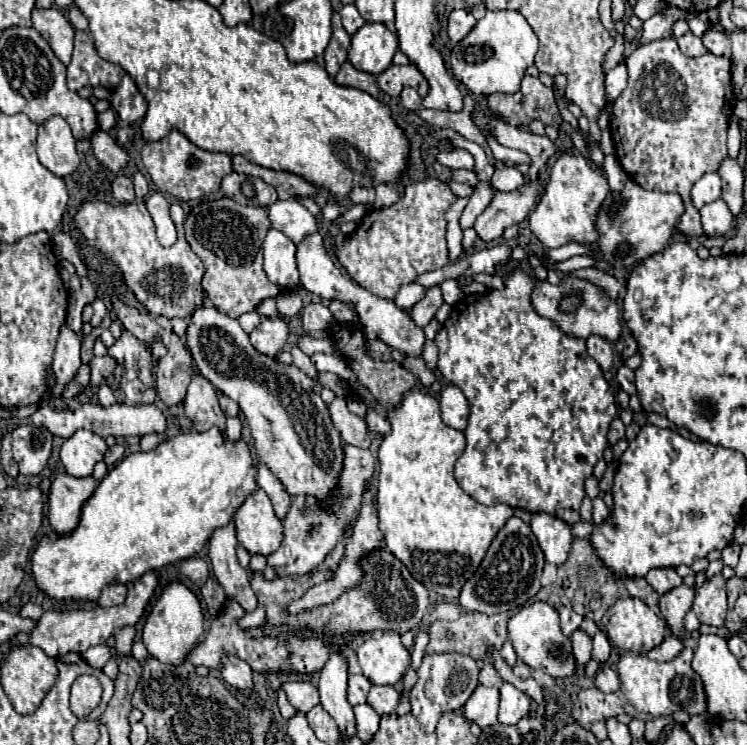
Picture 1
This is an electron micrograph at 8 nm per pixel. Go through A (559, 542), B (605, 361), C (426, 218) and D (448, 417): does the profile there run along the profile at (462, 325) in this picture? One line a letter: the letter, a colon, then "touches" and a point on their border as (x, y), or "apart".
A: touches (554, 517)
B: touches (592, 357)
C: apart
D: touches (466, 399)

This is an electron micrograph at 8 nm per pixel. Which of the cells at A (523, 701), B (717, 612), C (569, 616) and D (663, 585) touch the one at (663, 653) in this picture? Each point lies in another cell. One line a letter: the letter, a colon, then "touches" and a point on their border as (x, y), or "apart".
A: apart
B: apart
C: apart
D: apart

